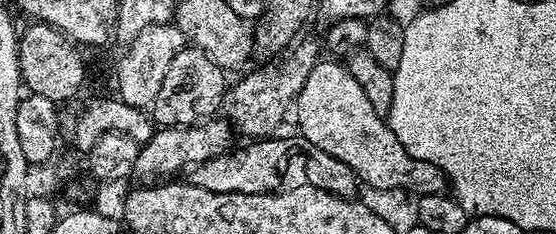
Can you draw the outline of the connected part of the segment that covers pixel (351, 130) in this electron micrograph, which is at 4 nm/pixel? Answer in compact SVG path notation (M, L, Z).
M318 60L300 88L294 106L301 137L321 151L336 156L352 168L359 181L374 188L402 188L422 197L443 193L448 186L446 174L436 164L416 160L398 141L389 121L374 111L364 88L356 84L341 61Z

